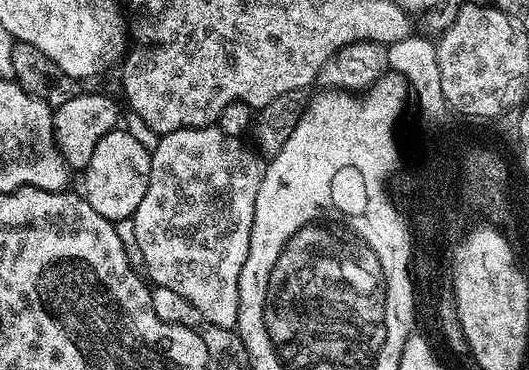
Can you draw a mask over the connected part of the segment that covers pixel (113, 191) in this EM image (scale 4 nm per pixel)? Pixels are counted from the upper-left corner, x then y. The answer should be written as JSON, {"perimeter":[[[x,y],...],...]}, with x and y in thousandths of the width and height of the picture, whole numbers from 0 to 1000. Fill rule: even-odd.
{"perimeter":[[[216,349],[204,354],[180,392],[180,414],[172,414],[172,435],[161,451],[161,516],[157,532],[195,586],[216,597],[250,595],[255,565],[263,565],[263,543],[270,543],[270,522],[278,522],[282,470],[285,468],[284,400],[272,397],[244,354]]]}

